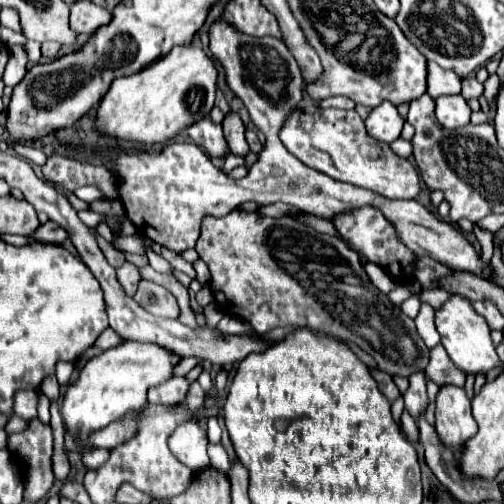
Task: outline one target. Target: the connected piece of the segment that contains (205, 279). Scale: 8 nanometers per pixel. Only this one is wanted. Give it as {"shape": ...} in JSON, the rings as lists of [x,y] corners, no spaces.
{"shape":[[[198,259],[193,263],[193,267],[196,271],[196,279],[202,284],[202,286],[208,286],[210,283],[211,275],[207,264],[205,264],[203,260]]]}

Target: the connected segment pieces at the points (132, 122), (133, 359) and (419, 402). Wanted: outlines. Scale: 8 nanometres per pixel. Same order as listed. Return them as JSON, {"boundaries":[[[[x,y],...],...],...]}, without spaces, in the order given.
{"boundaries":[[[[175,46],[151,66],[111,82],[97,112],[97,128],[101,134],[127,142],[139,142],[143,146],[161,144],[197,122],[201,114],[209,114],[215,102],[217,76],[215,62],[203,48]]],[[[125,340],[117,348],[109,348],[83,366],[77,382],[67,388],[61,416],[65,420],[65,428],[75,438],[85,440],[91,432],[105,428],[113,420],[119,420],[127,412],[139,410],[147,404],[147,390],[151,386],[159,386],[173,376],[175,366],[181,362],[171,350],[151,344],[151,342],[135,342]]],[[[415,372],[409,376],[409,388],[403,392],[405,408],[413,418],[419,418],[419,412],[425,410],[429,398],[427,398],[427,378],[423,372]]]]}

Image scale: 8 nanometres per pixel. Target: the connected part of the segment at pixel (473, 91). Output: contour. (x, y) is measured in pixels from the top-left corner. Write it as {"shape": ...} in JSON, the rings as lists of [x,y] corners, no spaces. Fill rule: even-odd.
{"shape":[[[467,76],[467,78],[463,78],[463,98],[479,98],[481,94],[483,94],[483,84],[481,82],[477,82],[477,78],[473,78],[473,76]]]}

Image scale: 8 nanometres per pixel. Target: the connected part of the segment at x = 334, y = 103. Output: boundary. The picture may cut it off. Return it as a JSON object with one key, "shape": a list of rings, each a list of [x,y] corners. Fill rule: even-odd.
{"shape":[[[333,96],[333,98],[327,98],[327,100],[323,100],[321,102],[321,108],[343,108],[343,110],[351,110],[351,108],[355,108],[355,102],[351,102],[349,98],[345,98],[345,96]]]}

